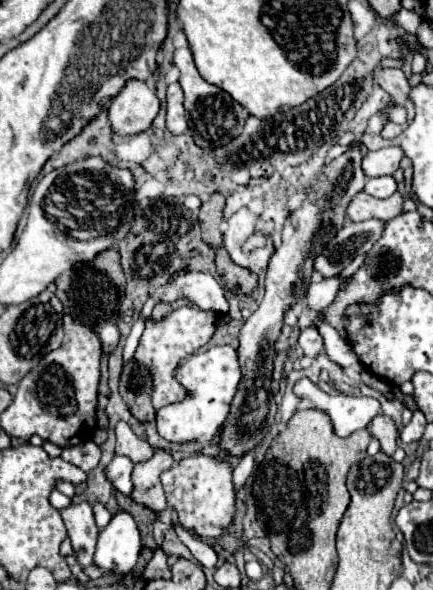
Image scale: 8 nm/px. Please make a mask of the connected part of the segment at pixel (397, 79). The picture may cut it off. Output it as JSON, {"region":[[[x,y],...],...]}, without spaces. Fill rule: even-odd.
{"region":[[[379,68],[373,72],[373,78],[377,80],[377,84],[389,92],[393,96],[396,104],[405,106],[407,110],[407,122],[410,123],[414,118],[415,111],[412,102],[407,100],[407,94],[411,92],[411,86],[407,82],[407,78],[403,76],[403,72],[399,68]]]}

